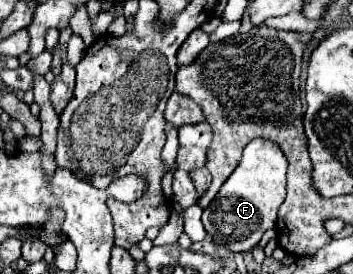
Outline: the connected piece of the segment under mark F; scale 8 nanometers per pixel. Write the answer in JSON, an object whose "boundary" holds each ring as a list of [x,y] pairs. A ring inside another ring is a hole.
{"boundary":[[[256,138],[244,148],[244,154],[242,154],[238,168],[230,174],[230,178],[220,188],[218,196],[210,202],[210,206],[204,208],[204,214],[202,214],[204,230],[208,232],[208,236],[212,236],[218,242],[220,248],[228,248],[230,252],[240,252],[240,254],[250,252],[254,246],[258,246],[258,242],[266,230],[276,228],[278,206],[286,198],[286,166],[288,164],[286,164],[284,152],[270,140]]]}

